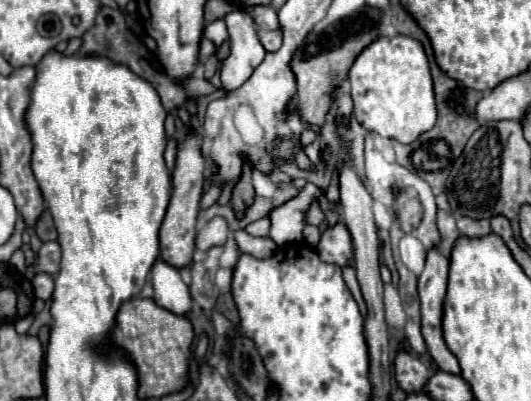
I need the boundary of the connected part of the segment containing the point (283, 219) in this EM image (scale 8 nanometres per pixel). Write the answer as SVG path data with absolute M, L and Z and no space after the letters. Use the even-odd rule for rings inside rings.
M306 183L306 187L300 191L298 197L290 199L288 203L284 203L282 207L276 207L274 211L270 211L270 221L272 221L272 229L270 229L270 239L282 247L282 245L290 245L290 243L300 243L302 241L302 227L304 227L304 217L308 211L308 205L312 199L318 199L322 193L320 187Z

